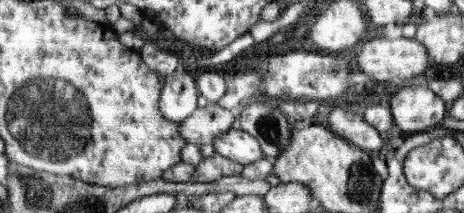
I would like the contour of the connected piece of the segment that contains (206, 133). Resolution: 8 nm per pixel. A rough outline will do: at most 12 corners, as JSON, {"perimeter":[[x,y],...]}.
{"perimeter":[[208,102],[180,124],[187,144],[212,144],[237,126],[235,111]]}

